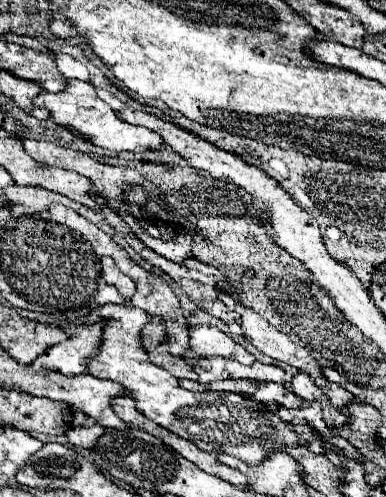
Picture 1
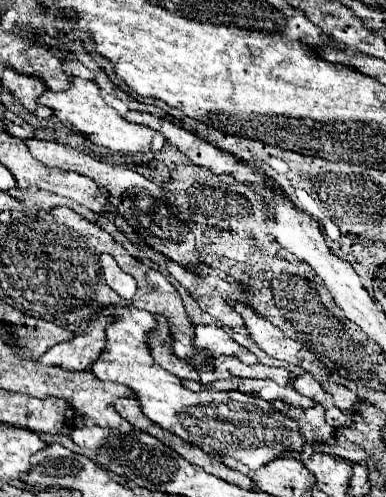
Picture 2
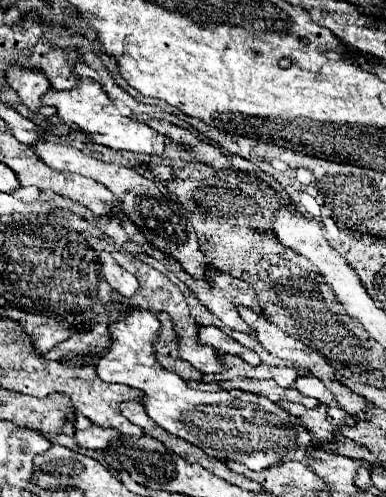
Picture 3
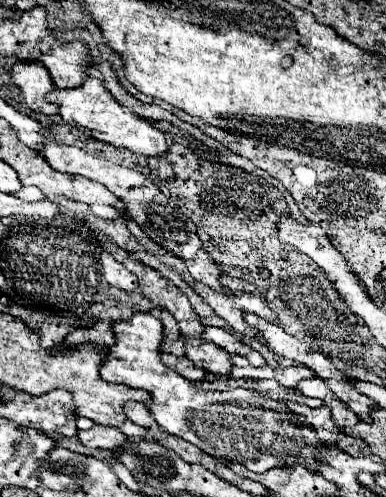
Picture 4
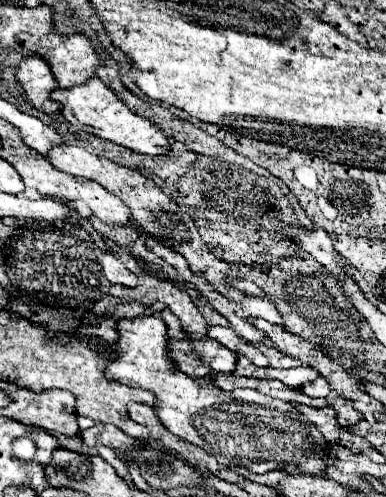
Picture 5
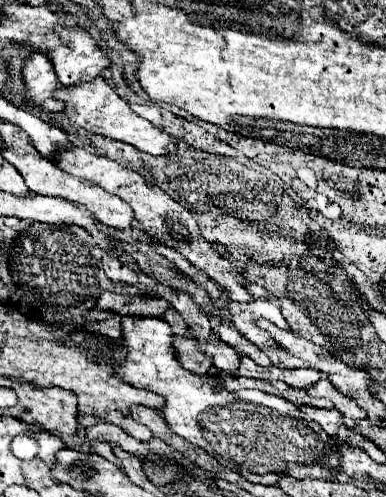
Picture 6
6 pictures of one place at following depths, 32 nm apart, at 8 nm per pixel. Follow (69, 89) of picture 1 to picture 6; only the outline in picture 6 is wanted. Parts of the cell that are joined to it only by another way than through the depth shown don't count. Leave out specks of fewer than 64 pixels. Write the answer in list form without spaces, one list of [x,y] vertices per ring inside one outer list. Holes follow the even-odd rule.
[[[96,76],[90,82],[82,82],[82,84],[68,86],[68,88],[60,86],[52,94],[52,98],[64,102],[64,106],[66,106],[64,114],[68,116],[68,120],[74,126],[80,126],[92,134],[100,134],[100,136],[116,140],[116,142],[126,142],[126,144],[138,148],[140,152],[146,152],[152,156],[164,156],[164,154],[172,154],[176,150],[176,138],[166,134],[164,130],[156,128],[148,120],[140,118],[138,114],[134,114],[130,110],[130,106],[116,94],[116,90],[110,84],[106,84],[106,80],[102,76]]]

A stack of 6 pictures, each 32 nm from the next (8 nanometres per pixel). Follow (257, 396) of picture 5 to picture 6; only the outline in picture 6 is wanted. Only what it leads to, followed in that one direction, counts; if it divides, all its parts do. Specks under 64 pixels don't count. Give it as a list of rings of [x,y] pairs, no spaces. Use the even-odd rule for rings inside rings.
[[[124,316],[120,324],[126,360],[114,364],[112,370],[126,384],[156,392],[164,398],[158,414],[174,434],[200,446],[210,456],[222,458],[222,466],[230,470],[244,468],[254,474],[288,472],[290,476],[332,480],[328,468],[334,468],[340,460],[336,440],[314,420],[306,420],[298,406],[260,390],[252,390],[252,394],[246,390],[228,392],[216,376],[196,376],[180,368],[172,348],[172,328],[162,318]]]

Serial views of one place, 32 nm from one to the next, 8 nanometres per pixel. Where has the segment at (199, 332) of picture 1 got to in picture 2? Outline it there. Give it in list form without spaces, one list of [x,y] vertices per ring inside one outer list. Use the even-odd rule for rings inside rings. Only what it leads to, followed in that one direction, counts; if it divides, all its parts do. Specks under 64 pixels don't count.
[[[196,326],[192,346],[194,346],[194,350],[208,352],[210,356],[224,354],[224,356],[234,356],[244,364],[256,364],[258,362],[258,358],[252,352],[248,352],[244,346],[234,342],[218,326]]]

